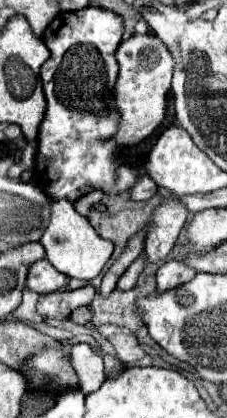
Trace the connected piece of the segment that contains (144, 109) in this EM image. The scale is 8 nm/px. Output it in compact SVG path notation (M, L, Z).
M135 34L119 44L117 62L119 78L115 84L115 104L121 112L121 126L115 140L125 146L133 146L147 138L165 118L175 60L167 46L155 38L155 34Z

